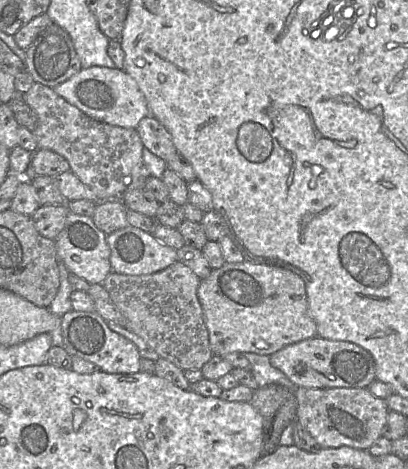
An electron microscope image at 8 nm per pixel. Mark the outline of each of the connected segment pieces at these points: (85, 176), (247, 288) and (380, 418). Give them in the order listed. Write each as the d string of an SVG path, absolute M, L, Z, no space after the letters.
M33 83L25 93L25 103L37 115L34 134L37 147L63 156L72 171L98 196L99 201L121 200L143 168L143 143L136 129L97 121L59 96L53 88Z
M228 263L212 269L197 290L210 349L224 357L233 352L272 355L280 349L317 336L317 326L309 315L304 280L291 270L253 264Z
M305 388L294 391L296 422L305 428L321 448L349 446L367 450L380 436L387 422L386 399L375 397L367 388Z

